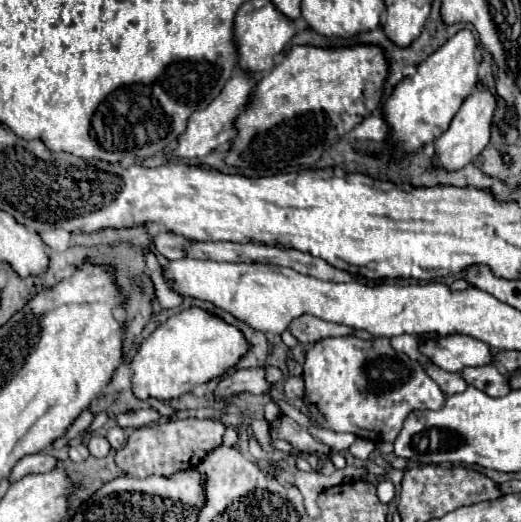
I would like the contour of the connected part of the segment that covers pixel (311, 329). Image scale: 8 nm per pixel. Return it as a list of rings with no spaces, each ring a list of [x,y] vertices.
[[[301,315],[299,319],[295,319],[289,325],[289,331],[303,343],[315,343],[319,339],[327,339],[327,337],[347,337],[347,335],[355,335],[355,329],[347,329],[347,325],[335,325],[335,323],[327,323],[323,319],[317,319],[313,315]]]

